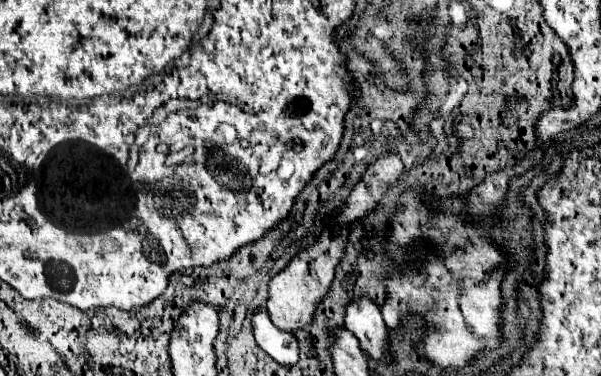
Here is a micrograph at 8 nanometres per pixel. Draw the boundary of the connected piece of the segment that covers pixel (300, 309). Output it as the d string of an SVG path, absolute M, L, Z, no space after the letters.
M329 229L317 239L313 247L303 251L297 259L293 259L273 281L269 283L269 301L267 301L267 313L275 327L281 331L295 333L299 329L307 329L315 317L317 305L323 301L327 291L331 289L335 267L341 261L343 253L343 235L331 235Z

